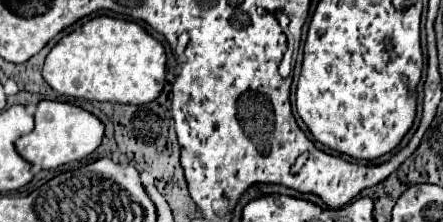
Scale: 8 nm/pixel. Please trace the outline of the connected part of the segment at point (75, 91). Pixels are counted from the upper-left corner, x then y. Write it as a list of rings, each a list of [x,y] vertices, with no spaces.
[[[95,17],[65,35],[47,55],[43,79],[61,95],[87,101],[145,105],[165,87],[165,47],[141,25],[125,19]]]

